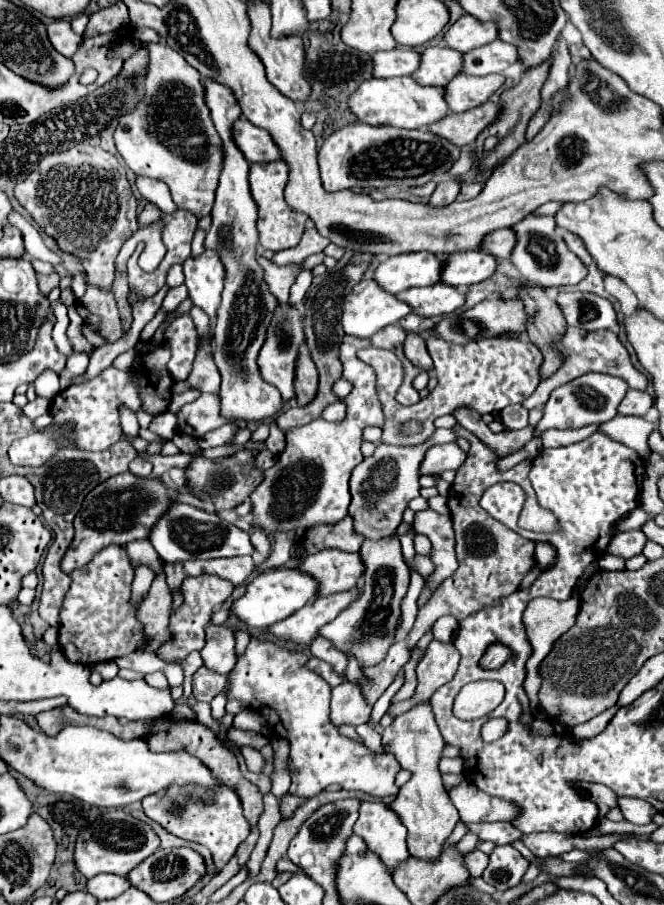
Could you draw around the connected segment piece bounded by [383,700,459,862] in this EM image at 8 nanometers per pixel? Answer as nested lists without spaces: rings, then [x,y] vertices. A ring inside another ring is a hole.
[[[429,700],[419,702],[411,710],[399,714],[393,720],[393,724],[383,730],[383,746],[387,746],[387,750],[391,750],[391,754],[395,754],[401,768],[405,768],[413,774],[411,780],[405,786],[401,786],[399,794],[389,804],[389,808],[399,816],[399,820],[403,822],[403,826],[409,832],[407,834],[409,852],[415,858],[423,858],[427,862],[437,862],[443,854],[443,844],[447,842],[455,824],[459,822],[459,814],[443,788],[441,774],[437,768],[445,742],[439,734],[435,714],[431,714],[431,702]]]

